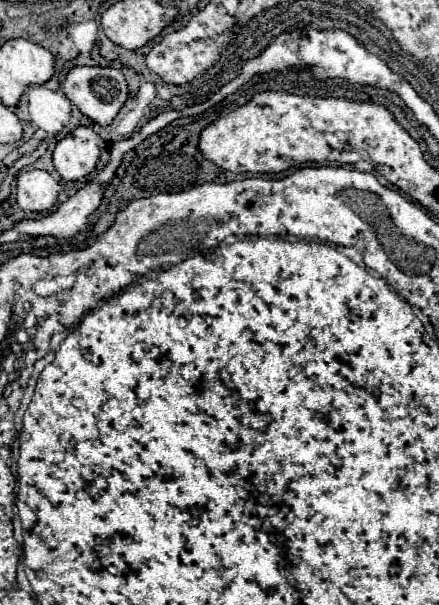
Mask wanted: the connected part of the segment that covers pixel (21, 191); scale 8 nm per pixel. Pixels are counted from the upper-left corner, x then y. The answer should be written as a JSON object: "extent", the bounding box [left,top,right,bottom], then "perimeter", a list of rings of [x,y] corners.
{"extent":[17,171,59,211],"perimeter":[[[21,171],[17,177],[17,205],[23,211],[47,211],[55,205],[59,189],[59,181],[47,171]]]}

